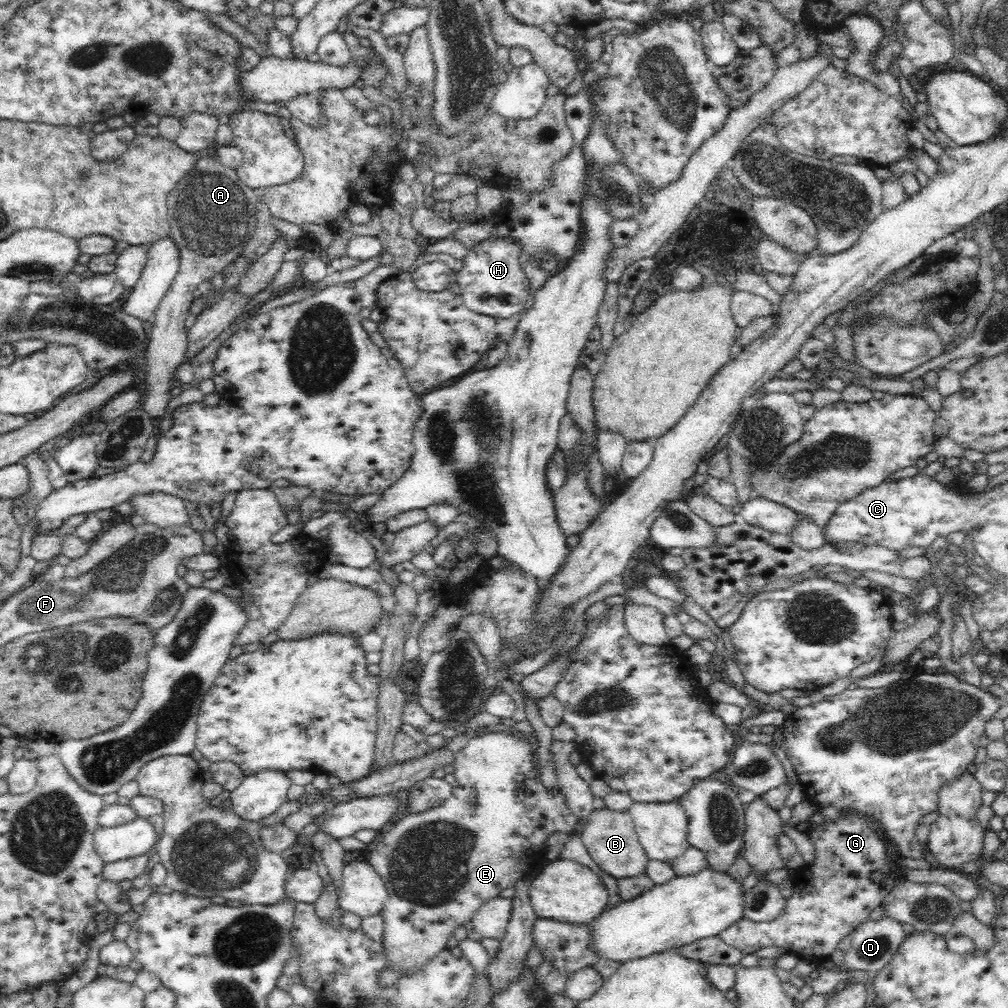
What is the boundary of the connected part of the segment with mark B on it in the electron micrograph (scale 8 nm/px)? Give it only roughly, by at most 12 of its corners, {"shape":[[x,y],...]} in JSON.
{"shape":[[627,811],[589,815],[580,839],[616,879],[649,861]]}

